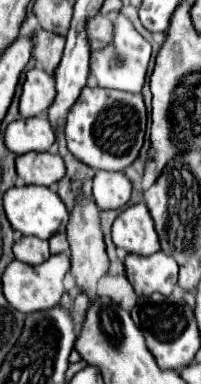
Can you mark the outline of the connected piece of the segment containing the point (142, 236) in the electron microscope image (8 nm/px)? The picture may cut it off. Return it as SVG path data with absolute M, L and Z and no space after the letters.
M146 202L128 206L114 220L112 240L116 246L124 248L126 252L136 252L142 256L148 256L148 254L160 250L158 234L154 230L154 222L152 222Z

